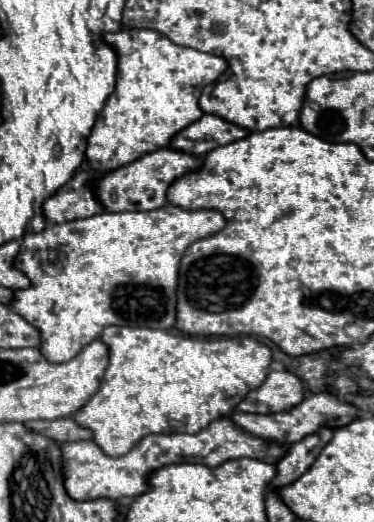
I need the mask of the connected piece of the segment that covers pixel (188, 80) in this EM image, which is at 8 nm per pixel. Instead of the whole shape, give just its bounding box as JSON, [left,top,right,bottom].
[85,29,227,173]

